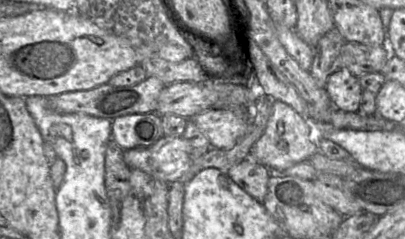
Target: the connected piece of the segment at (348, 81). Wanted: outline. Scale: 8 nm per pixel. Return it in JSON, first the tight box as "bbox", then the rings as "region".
{"bbox":[326,68,362,112],"region":[[[339,68],[331,74],[326,83],[326,91],[332,104],[346,112],[358,112],[362,96],[359,77],[346,68]]]}

